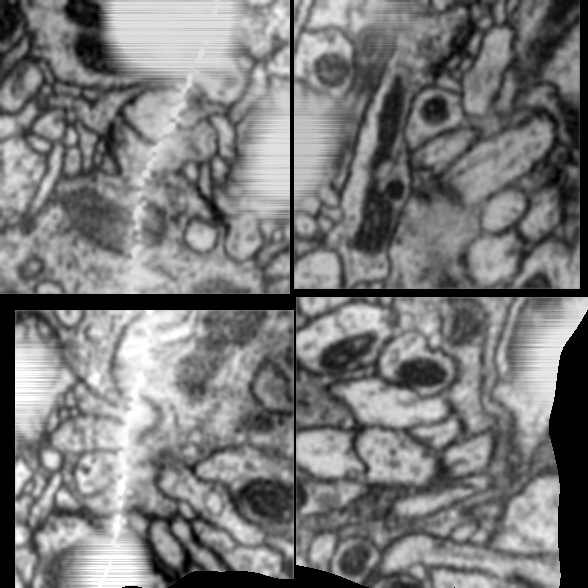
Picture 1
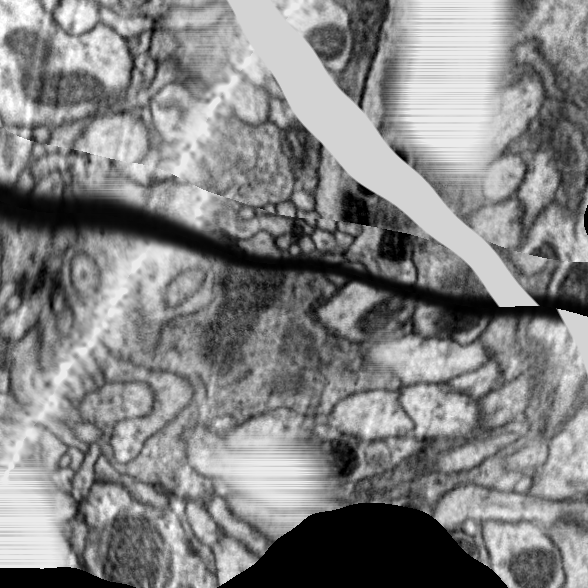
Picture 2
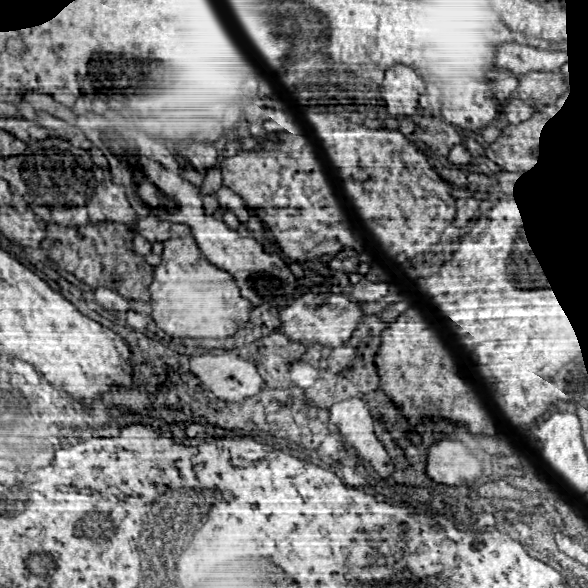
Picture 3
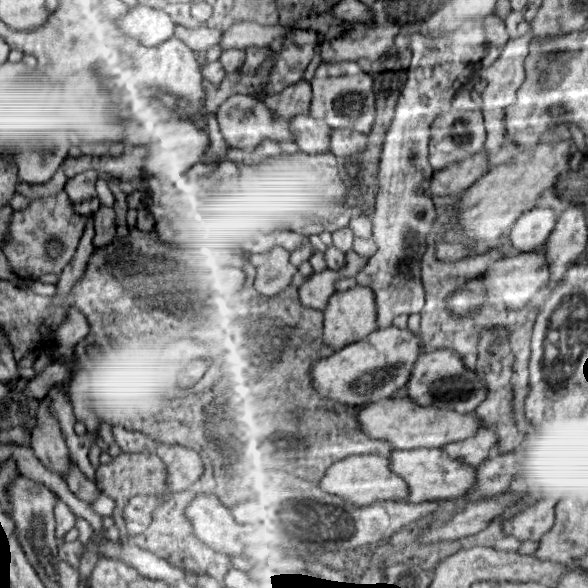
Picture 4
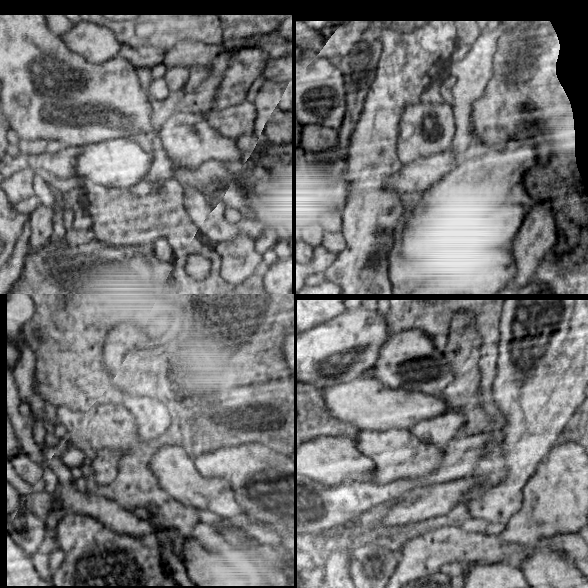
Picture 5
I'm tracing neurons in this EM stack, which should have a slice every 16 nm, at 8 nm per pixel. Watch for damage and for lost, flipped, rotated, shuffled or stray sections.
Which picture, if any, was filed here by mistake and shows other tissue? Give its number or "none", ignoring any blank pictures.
3

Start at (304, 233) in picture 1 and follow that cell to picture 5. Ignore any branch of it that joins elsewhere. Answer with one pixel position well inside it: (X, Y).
(303, 251)

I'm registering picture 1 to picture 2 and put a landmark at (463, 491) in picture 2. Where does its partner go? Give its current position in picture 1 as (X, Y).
(414, 538)

